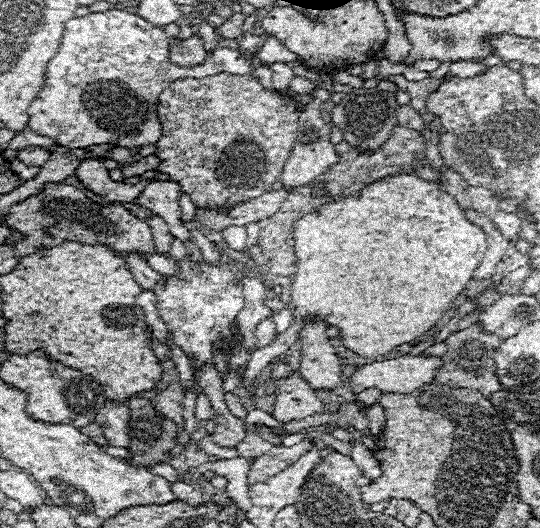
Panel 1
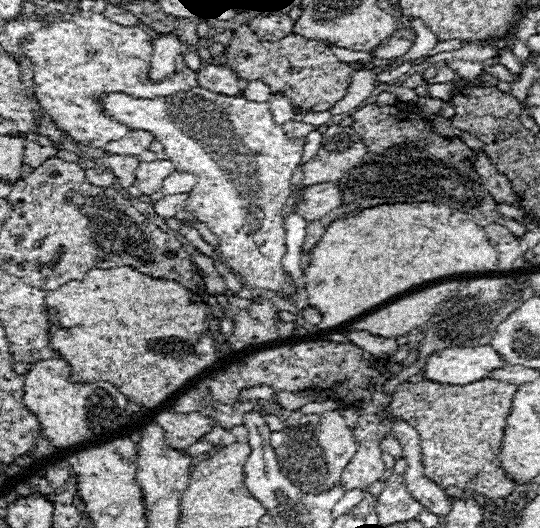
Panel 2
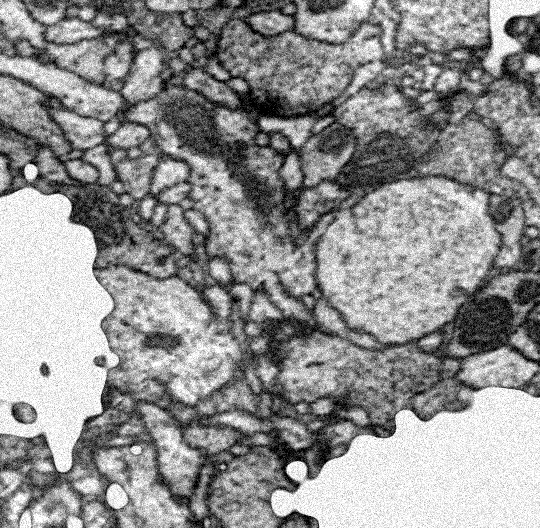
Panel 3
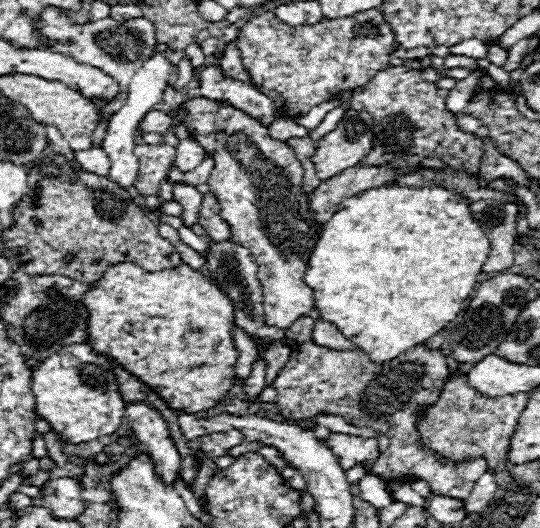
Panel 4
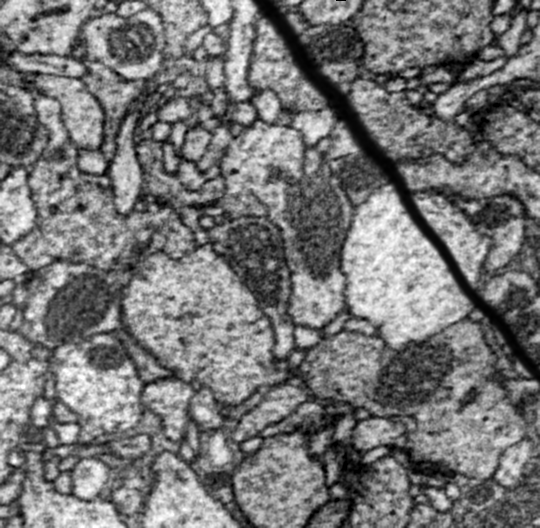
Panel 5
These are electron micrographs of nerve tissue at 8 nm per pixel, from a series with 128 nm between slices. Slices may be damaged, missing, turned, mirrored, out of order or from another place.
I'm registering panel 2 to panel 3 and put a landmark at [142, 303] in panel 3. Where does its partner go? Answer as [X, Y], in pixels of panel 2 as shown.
[159, 308]

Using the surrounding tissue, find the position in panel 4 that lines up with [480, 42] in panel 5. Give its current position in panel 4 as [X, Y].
[507, 26]

